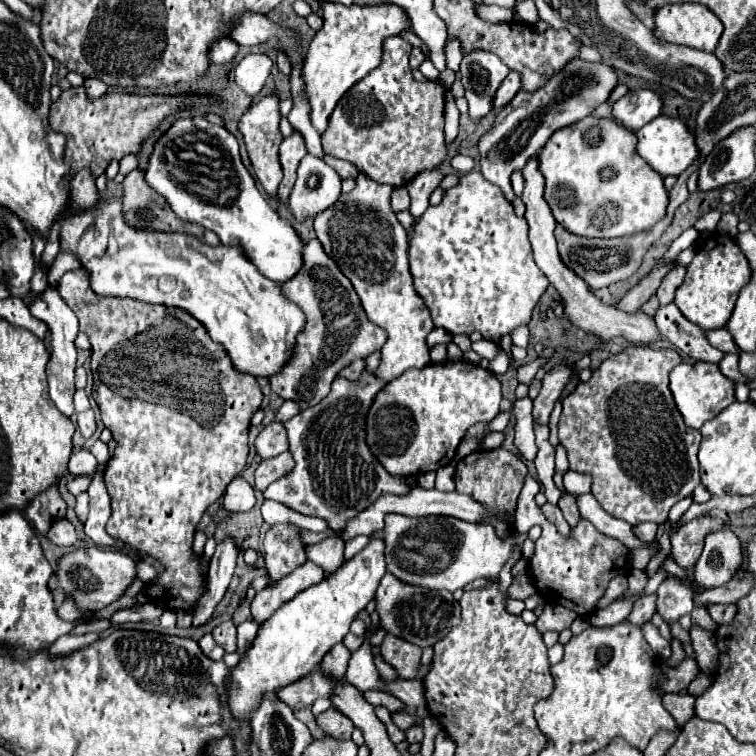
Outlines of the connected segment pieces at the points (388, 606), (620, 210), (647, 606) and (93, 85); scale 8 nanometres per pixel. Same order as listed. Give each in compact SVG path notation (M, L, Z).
M384 574L376 590L376 612L380 616L382 630L420 648L434 646L460 622L460 604L452 598L450 592L404 584L398 582L398 578L392 574Z
M588 116L554 132L538 156L538 170L544 176L544 200L554 218L568 232L586 238L616 238L636 234L654 226L666 214L668 192L664 178L654 172L636 152L636 134L612 118Z
M656 594L644 596L644 598L634 602L634 608L626 620L634 626L642 626L644 622L648 622L654 616L654 612L656 612Z
M86 78L84 88L86 88L86 94L90 94L90 98L100 98L108 90L108 86L98 78Z

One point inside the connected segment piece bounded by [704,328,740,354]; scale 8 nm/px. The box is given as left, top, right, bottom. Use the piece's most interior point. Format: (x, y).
(721, 339)

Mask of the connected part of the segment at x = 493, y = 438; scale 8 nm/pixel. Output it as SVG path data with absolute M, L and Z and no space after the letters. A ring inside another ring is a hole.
M492 432L483 439L484 450L494 450L499 448L504 440L503 432Z

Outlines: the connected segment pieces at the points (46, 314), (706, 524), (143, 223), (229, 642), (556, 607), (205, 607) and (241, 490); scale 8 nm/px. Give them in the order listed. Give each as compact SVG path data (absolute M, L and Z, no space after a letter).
M46 288L44 294L40 294L34 304L30 306L32 316L36 316L38 320L42 320L44 324L48 324L50 330L50 362L46 366L46 376L48 376L48 392L52 402L56 404L56 408L66 414L72 416L74 414L74 404L72 404L72 396L76 392L74 386L74 368L76 368L76 348L74 348L74 338L78 336L78 318L74 316L74 312L66 306L66 302L62 302L62 298L58 298L56 288Z
M698 516L692 522L682 524L678 532L670 536L672 560L682 568L692 568L702 554L704 536L718 528L724 528L724 522L710 516Z
M132 170L124 180L122 212L126 222L142 230L162 230L162 232L184 232L202 236L204 228L194 222L180 220L168 202L154 192L146 180L144 170Z
M232 620L228 622L222 622L218 624L214 630L212 630L212 636L216 640L216 644L220 644L226 652L236 652L236 626Z
M546 604L544 612L538 616L536 628L538 632L546 632L546 630L556 630L562 632L564 628L570 628L570 624L576 620L576 614L560 604Z
M226 538L222 544L216 546L216 552L210 560L210 570L206 576L206 592L200 596L198 606L192 610L192 626L204 626L212 614L218 602L224 598L224 592L232 580L234 568L236 568L236 558L240 550L234 546L230 538Z
M236 476L226 488L226 494L224 494L224 500L222 500L224 510L228 510L228 512L248 512L250 508L254 508L254 504L256 504L254 488L242 476Z

